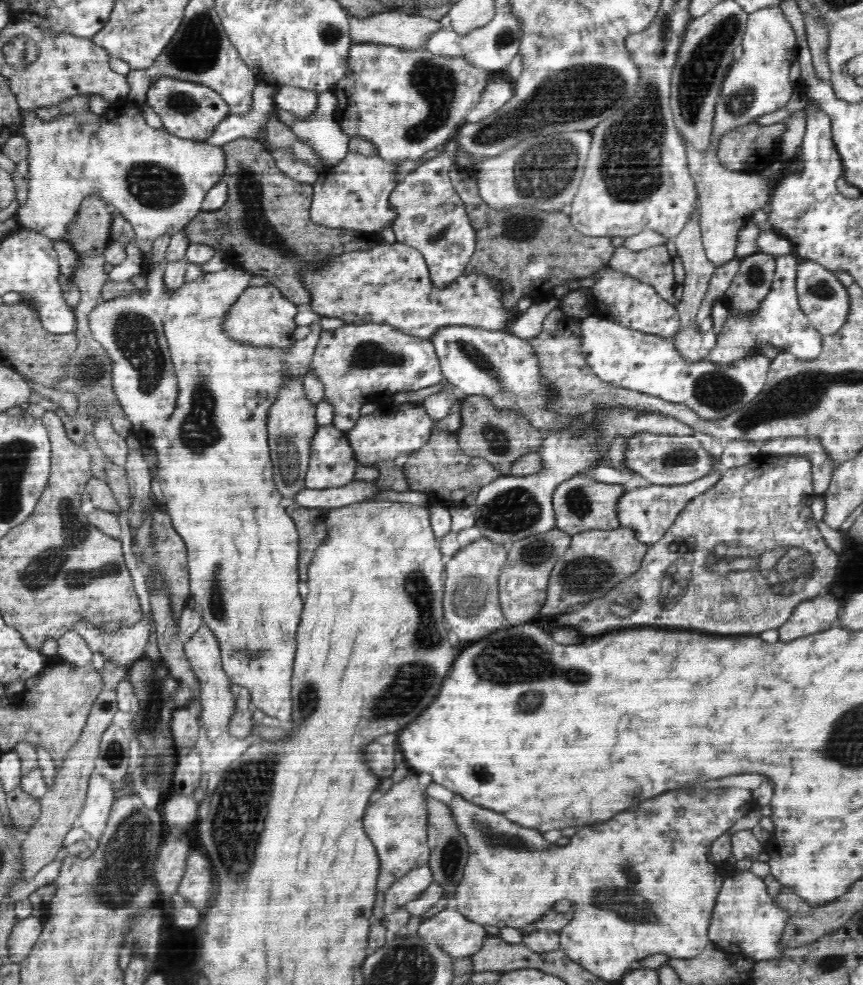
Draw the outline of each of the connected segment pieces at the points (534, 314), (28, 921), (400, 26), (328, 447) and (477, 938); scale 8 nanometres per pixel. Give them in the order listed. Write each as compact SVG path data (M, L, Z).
M553 296L544 302L533 303L526 312L521 313L511 325L508 325L507 333L514 334L518 338L529 339L543 329L543 322L549 312L559 308L559 300Z
M34 913L14 926L7 943L8 962L22 962L30 954L31 948L39 940L43 928L43 915Z
M344 8L344 11L348 13L352 41L358 44L390 45L400 49L419 50L425 48L432 32L438 32L443 28L436 19L404 14L402 11L384 11L366 15L365 18L356 18L347 8Z
M333 424L319 426L311 444L304 488L322 490L346 486L355 480L357 468L359 466L355 459L355 452L352 451L351 443L348 442L346 433L336 428Z
M450 907L423 920L417 934L424 941L438 945L454 960L474 957L482 950L483 942L489 936L484 925L472 922L460 911Z

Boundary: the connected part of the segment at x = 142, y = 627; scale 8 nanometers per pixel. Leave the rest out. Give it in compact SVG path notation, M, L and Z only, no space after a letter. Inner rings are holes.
M143 616L134 626L123 630L104 632L85 620L78 620L74 630L87 642L90 650L102 654L106 662L114 663L116 667L133 666L143 653L152 630L153 617Z

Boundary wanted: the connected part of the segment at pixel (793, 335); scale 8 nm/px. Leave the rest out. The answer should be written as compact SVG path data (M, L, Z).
M793 252L775 257L775 277L766 298L752 314L729 314L723 331L716 335L716 346L706 356L706 360L721 365L731 364L748 353L755 354L754 350L762 344L770 344L780 351L789 352L798 360L812 360L820 356L822 335L810 324L799 305L796 278L801 261Z

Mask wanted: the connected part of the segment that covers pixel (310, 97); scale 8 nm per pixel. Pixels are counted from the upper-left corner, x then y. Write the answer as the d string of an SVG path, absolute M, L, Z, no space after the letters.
M283 86L277 88L274 102L277 108L283 108L292 115L305 119L315 111L318 104L318 95L314 91Z

